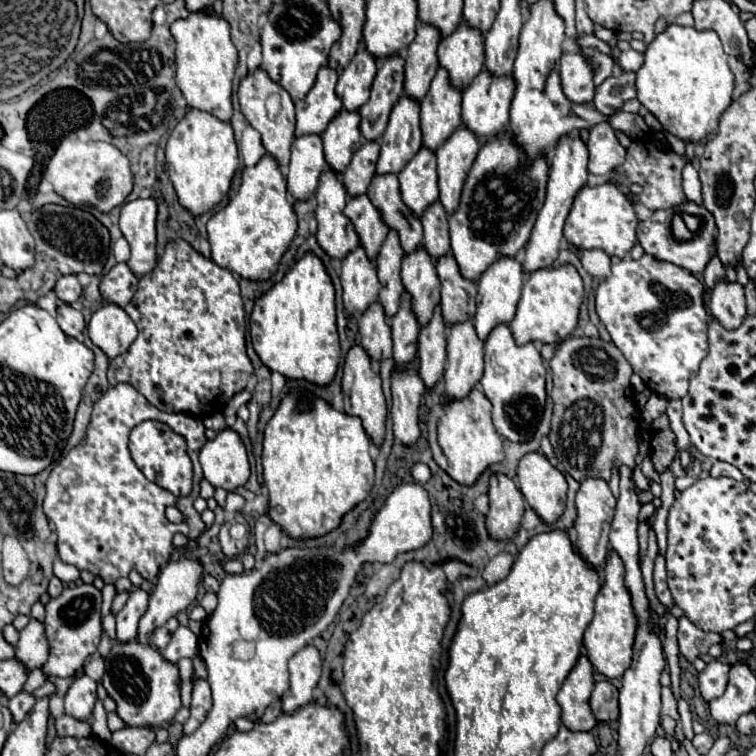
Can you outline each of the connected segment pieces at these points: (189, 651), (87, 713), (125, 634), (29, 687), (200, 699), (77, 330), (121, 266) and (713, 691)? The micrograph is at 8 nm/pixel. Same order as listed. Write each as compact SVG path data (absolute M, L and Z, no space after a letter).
M177 627L171 635L169 645L163 651L163 657L169 663L177 663L181 657L195 657L197 655L197 635L189 627Z
M79 675L77 679L73 679L65 695L65 713L79 721L87 721L93 713L93 705L97 699L95 687L97 683L87 675Z
M135 589L125 607L115 615L117 619L117 641L119 643L129 643L137 637L137 621L143 617L143 613L147 611L147 603L149 603L149 595L143 589Z
M35 669L35 671L31 671L31 673L29 673L29 677L27 677L25 685L23 685L23 691L33 693L33 691L35 691L37 687L41 687L43 683L45 683L45 677L43 677L41 669Z
M195 679L193 681L193 701L191 701L191 717L183 725L183 735L193 733L203 721L205 715L209 713L211 707L211 689L205 679Z
M61 303L57 307L57 323L59 323L59 327L63 329L65 335L75 337L75 339L81 339L83 337L83 329L85 329L83 315L81 315L81 311L73 309L71 305Z
M117 263L103 279L101 279L101 295L121 307L129 303L129 299L137 291L139 277L129 271L127 263Z
M721 661L707 663L705 671L699 673L699 689L707 703L723 695L727 687L727 677L729 677L729 665Z

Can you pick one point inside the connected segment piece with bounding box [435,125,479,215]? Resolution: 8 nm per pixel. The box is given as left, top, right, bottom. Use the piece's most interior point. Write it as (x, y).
(455, 156)

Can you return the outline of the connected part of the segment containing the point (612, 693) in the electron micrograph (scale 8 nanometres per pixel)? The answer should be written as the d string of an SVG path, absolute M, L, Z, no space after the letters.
M599 681L591 695L591 709L597 721L615 721L619 717L617 707L617 687L611 681Z

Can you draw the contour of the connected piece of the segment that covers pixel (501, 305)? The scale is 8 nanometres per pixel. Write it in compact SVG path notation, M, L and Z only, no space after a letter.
M501 257L497 259L477 281L477 313L475 313L475 331L481 341L487 339L491 329L499 323L509 323L515 315L517 301L521 297L525 271L517 259Z

